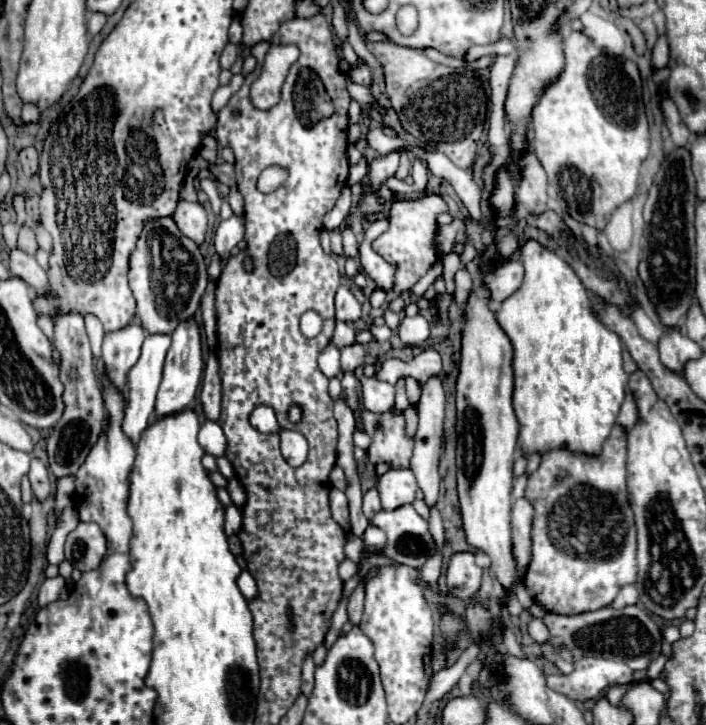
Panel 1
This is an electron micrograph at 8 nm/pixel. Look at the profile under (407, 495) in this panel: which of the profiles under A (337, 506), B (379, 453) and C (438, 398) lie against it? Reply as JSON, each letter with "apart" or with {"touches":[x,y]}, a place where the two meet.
{"A":"apart","B":{"touches":[399,468]},"C":{"touches":[414,476]}}

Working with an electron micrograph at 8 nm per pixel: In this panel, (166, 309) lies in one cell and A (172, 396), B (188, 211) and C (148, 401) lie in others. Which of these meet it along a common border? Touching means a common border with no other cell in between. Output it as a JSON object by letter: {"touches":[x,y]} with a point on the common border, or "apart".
{"A":{"touches":[180,323]},"B":{"touches":[184,234]},"C":{"touches":[160,332]}}

